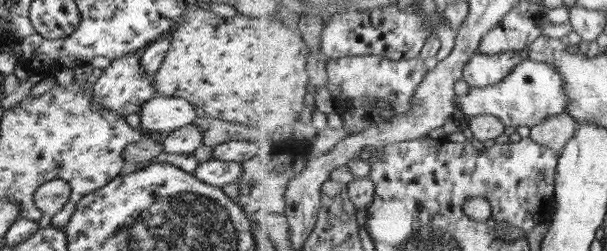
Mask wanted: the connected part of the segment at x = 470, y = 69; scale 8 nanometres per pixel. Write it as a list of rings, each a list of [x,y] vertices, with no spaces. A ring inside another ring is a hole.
[[[514,50],[497,55],[483,55],[477,52],[465,65],[463,76],[470,88],[485,88],[501,83],[521,63],[521,53]]]

